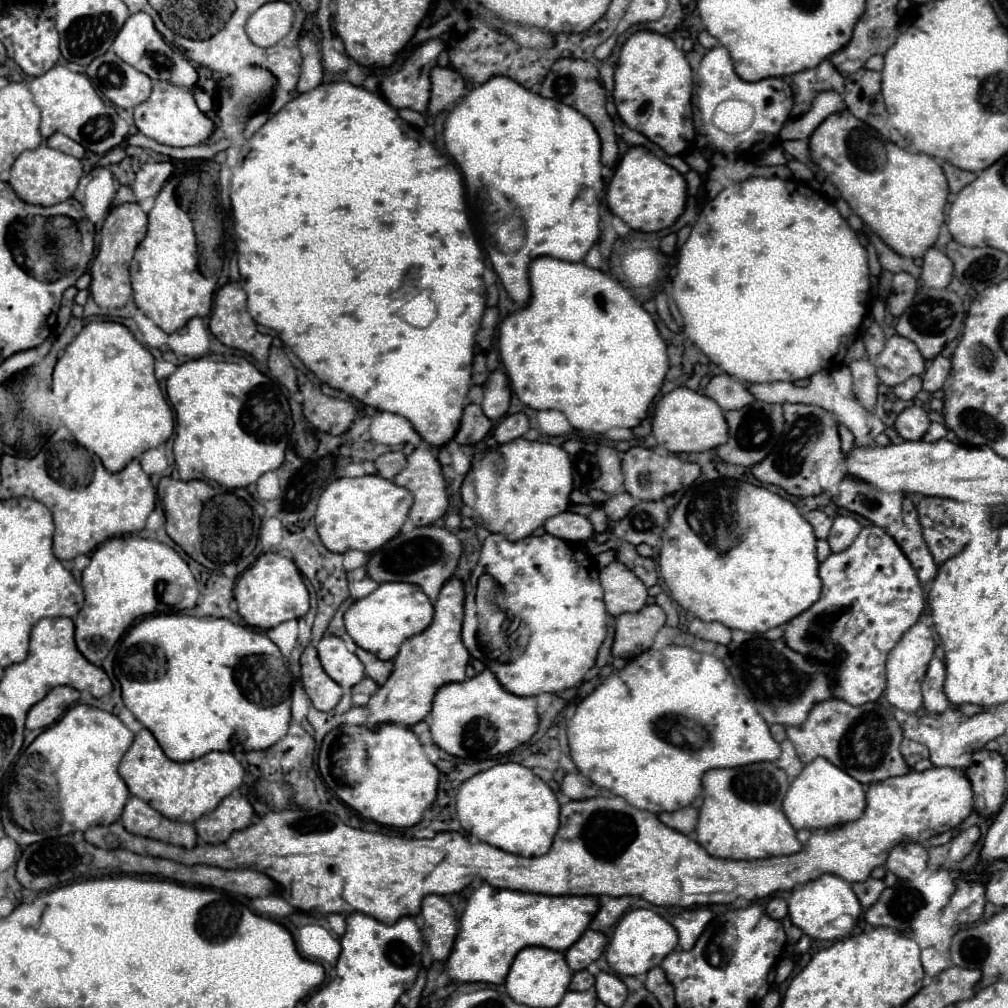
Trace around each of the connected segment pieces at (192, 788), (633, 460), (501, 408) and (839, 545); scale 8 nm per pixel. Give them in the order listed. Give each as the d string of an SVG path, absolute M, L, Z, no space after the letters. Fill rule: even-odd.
M142 729L136 735L132 747L120 761L118 773L132 795L148 801L148 805L152 805L164 817L182 823L194 823L204 813L212 811L224 797L242 785L244 777L242 765L228 751L210 751L204 757L188 763L170 761L148 729Z
M632 447L630 451L626 451L622 457L622 471L628 485L626 489L636 499L662 499L680 491L682 487L688 487L700 475L700 467L696 463L682 461L674 455L658 455L654 449L646 447Z
M496 369L490 373L490 377L484 385L484 401L482 401L484 415L492 421L498 421L506 415L508 405L510 405L508 377Z
M850 515L836 517L832 523L832 529L830 529L830 535L828 535L832 553L840 553L840 551L848 549L848 545L852 545L852 541L858 537L860 529L862 527L854 517L850 517Z

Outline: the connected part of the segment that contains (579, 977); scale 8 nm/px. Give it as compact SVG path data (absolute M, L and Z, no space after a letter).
M576 971L570 981L570 991L586 991L594 987L594 975L590 971Z

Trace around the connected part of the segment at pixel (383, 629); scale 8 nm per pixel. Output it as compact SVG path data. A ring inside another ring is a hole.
M384 583L378 585L374 593L368 597L354 601L350 609L344 613L344 623L348 635L354 639L358 647L376 655L382 661L390 661L396 657L404 639L422 633L432 621L434 609L428 597L424 597L418 585L404 583Z

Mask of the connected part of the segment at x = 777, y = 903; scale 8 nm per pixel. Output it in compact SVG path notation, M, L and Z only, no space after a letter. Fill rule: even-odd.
M774 897L768 905L766 905L766 913L772 917L772 919L784 919L786 913L788 913L788 905L782 897Z

